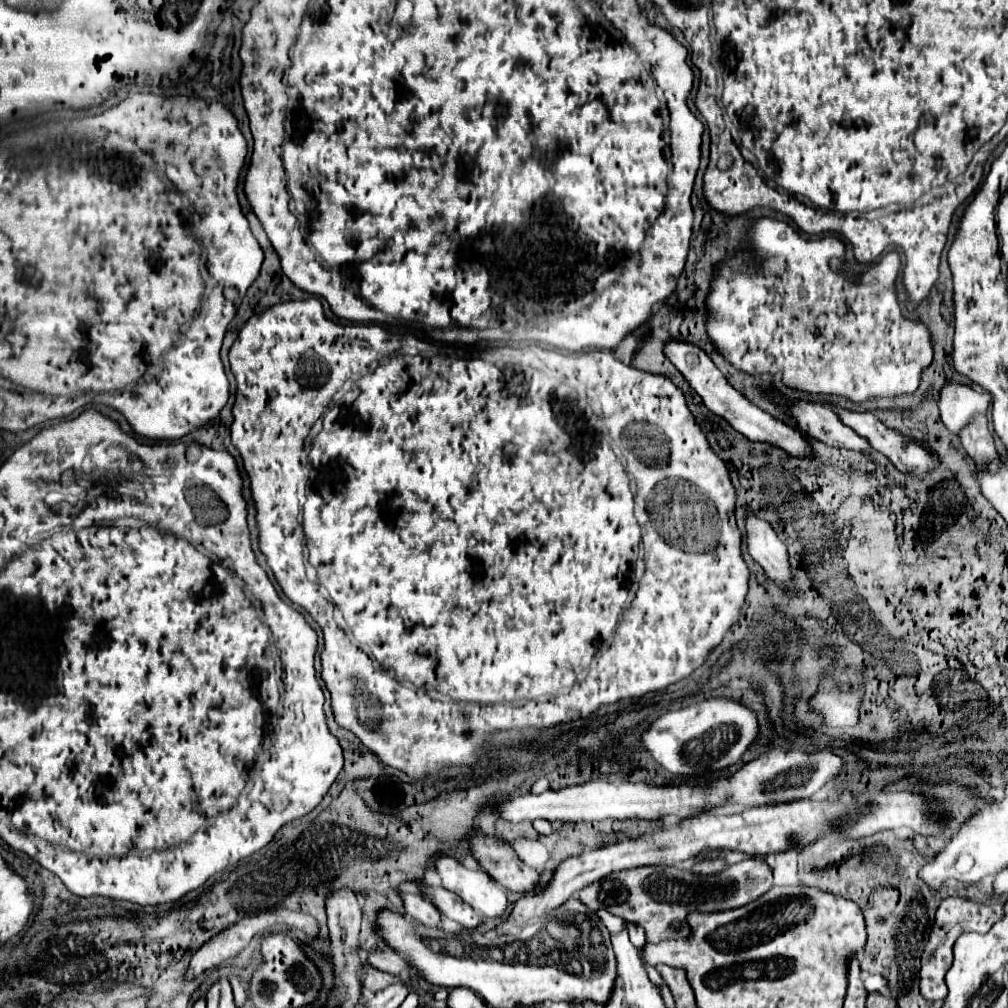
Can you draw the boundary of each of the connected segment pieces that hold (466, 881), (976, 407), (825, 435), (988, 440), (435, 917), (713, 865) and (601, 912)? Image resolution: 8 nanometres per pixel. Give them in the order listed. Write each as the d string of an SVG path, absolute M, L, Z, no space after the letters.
M441 856L435 862L435 868L443 886L461 896L481 916L499 920L507 914L507 890L499 886L487 872L483 872L479 864L469 865L451 856Z
M947 384L941 390L939 412L943 424L953 432L959 434L975 414L985 414L991 396L983 396L969 386L963 384Z
M793 402L789 408L789 414L797 420L797 426L815 440L821 440L837 448L857 450L861 454L873 452L869 440L859 436L853 428L845 426L839 420L839 416L827 406L809 404L809 402Z
M975 416L975 420L971 420L971 424L959 434L959 438L965 452L977 466L989 466L991 470L997 470L1001 466L1001 458L995 450L993 436L987 430L985 416Z
M405 892L401 896L403 896L407 914L415 916L417 920L421 920L421 924L425 924L429 928L441 928L441 912L431 902L427 902L425 898L411 894L411 892Z
M715 858L715 860L703 860L703 862L699 862L699 864L695 864L695 866L693 866L693 872L697 870L699 874L709 876L709 874L719 872L719 868L723 868L723 866L725 866L725 860L723 860L723 858Z
M599 909L596 914L599 916L601 923L609 930L611 934L619 933L626 928L627 922L624 919L612 915L605 909Z

